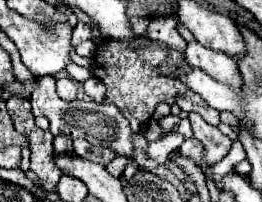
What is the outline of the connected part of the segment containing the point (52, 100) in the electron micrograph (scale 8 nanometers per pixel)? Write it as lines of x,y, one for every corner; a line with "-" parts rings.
42,76
34,80
32,96
32,114
34,116
46,116
50,120
50,132
58,136
60,132
74,138
86,138
90,144
104,146
114,150
120,156
132,154
132,136
134,132
128,126
128,120
120,114
120,110
114,104
98,104
98,102
84,102
84,100
72,100
66,102
56,94
56,80
52,76

